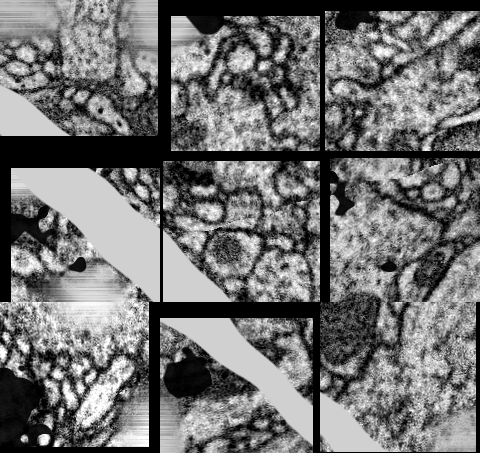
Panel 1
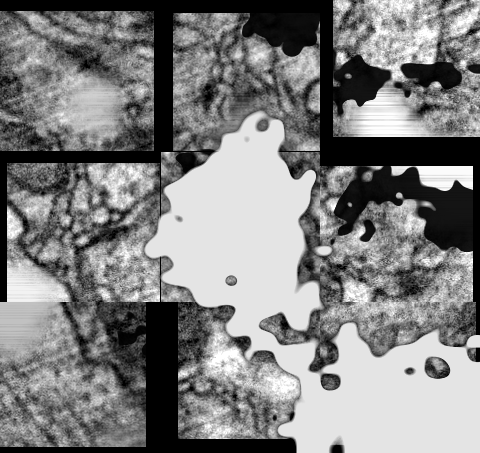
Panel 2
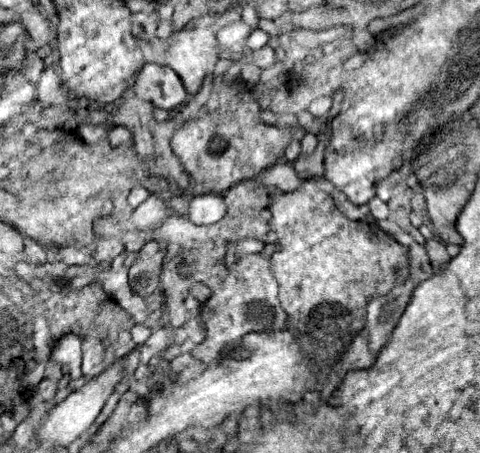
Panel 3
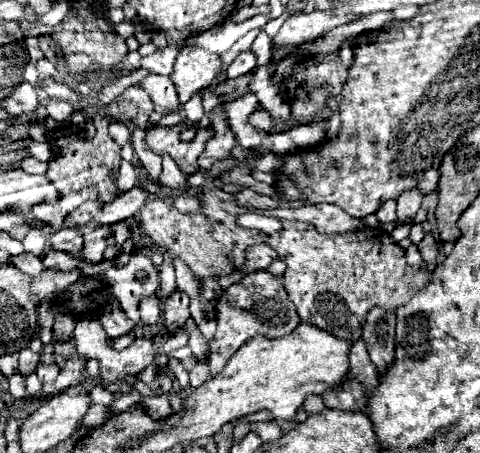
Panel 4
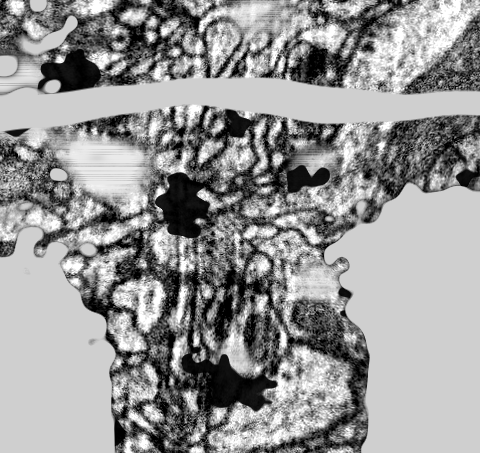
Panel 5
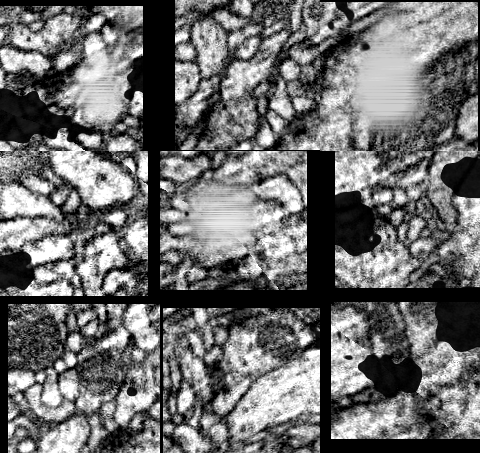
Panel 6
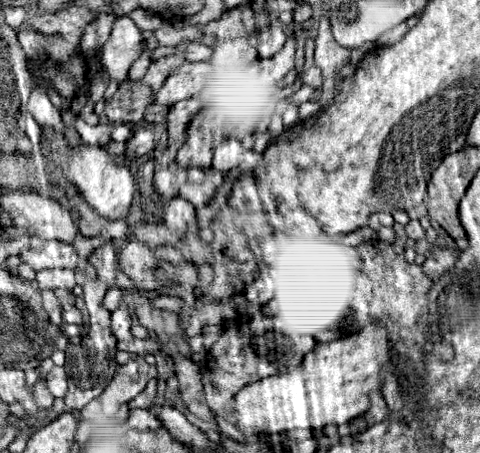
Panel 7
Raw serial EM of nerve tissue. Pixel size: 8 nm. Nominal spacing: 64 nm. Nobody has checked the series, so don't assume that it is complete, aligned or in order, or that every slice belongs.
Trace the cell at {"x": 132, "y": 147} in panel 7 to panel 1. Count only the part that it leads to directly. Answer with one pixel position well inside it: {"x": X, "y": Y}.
{"x": 223, "y": 142}

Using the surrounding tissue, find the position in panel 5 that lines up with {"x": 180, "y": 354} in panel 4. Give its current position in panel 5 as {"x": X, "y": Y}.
{"x": 186, "y": 391}

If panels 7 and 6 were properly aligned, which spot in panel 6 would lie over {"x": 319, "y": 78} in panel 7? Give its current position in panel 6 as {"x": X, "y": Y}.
{"x": 301, "y": 75}

